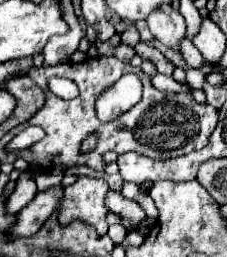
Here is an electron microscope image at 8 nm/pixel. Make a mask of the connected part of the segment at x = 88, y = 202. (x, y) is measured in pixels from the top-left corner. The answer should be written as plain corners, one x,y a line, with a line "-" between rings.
76,176
76,182
64,188
64,212
60,212
58,222
62,226
68,226
70,222
80,220
94,226
96,232
104,236
108,230
108,208
104,206
108,190
110,186
104,178

